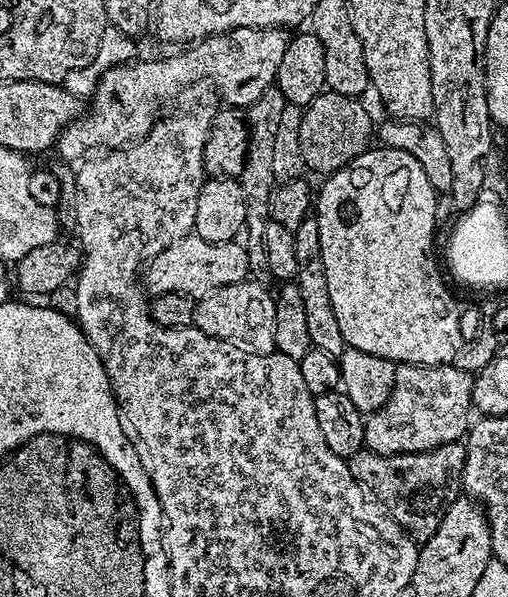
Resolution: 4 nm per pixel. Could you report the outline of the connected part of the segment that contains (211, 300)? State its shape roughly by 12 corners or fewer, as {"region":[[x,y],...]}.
{"region":[[253,282],[201,296],[195,331],[276,352],[274,296]]}

